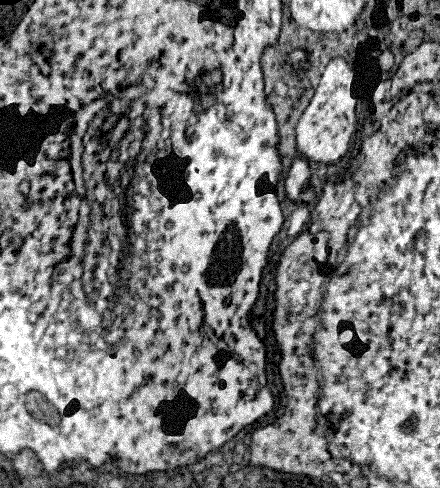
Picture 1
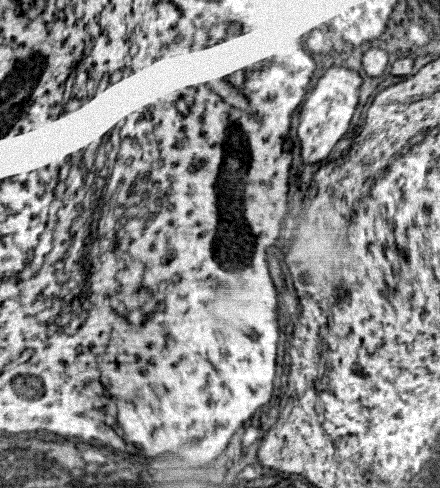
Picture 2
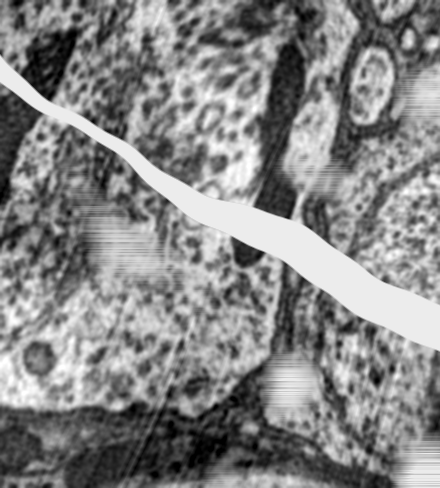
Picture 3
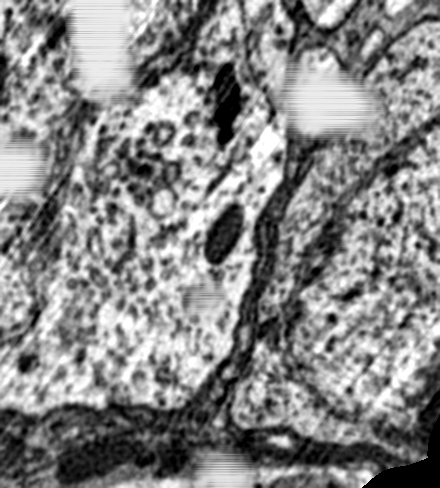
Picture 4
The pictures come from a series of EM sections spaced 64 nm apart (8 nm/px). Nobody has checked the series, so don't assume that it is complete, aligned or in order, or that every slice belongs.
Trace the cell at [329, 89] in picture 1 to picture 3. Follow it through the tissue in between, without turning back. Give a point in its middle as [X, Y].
[371, 85]

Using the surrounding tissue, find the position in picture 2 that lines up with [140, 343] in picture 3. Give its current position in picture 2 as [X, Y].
[129, 384]

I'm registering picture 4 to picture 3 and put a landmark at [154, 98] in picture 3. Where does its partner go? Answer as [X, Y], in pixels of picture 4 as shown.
[115, 110]

